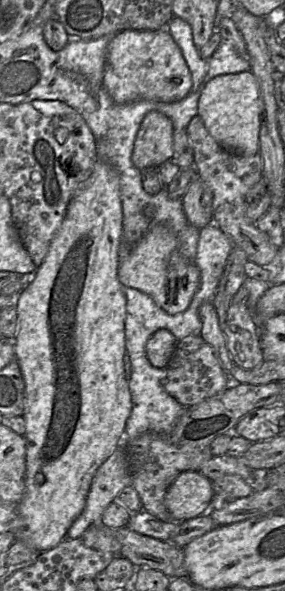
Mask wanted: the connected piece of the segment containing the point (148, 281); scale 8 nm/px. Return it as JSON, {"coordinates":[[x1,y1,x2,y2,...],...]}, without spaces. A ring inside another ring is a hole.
{"coordinates":[[164,223,152,226,129,254,122,257,118,269,118,279,123,287,136,288,149,295,172,315,189,307,200,285,200,278,199,268,179,252,175,233]]}

